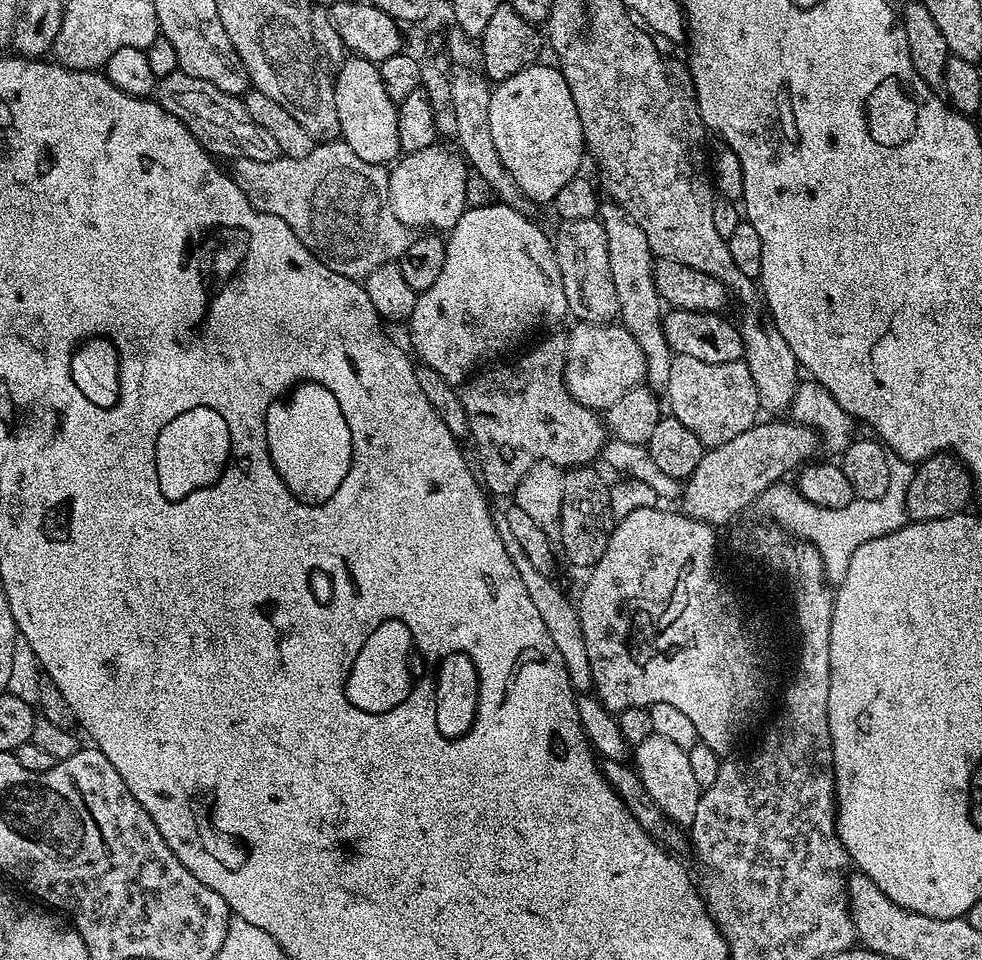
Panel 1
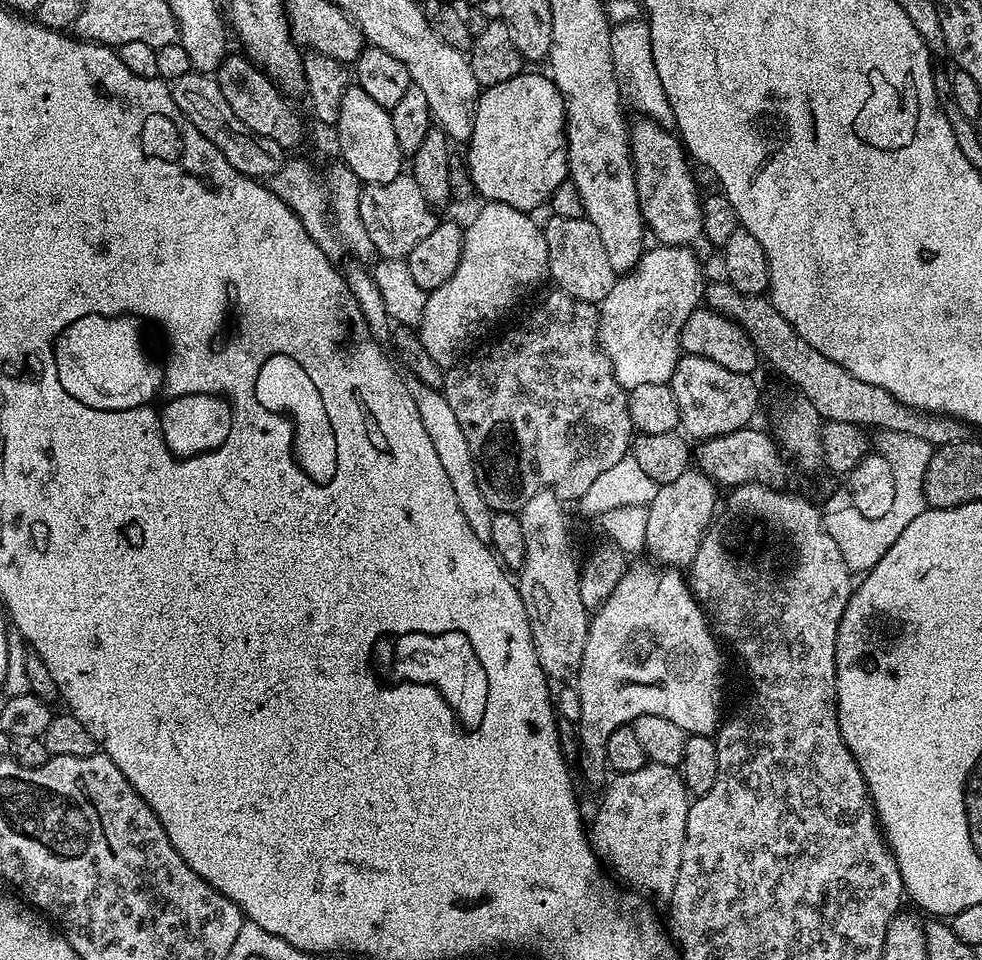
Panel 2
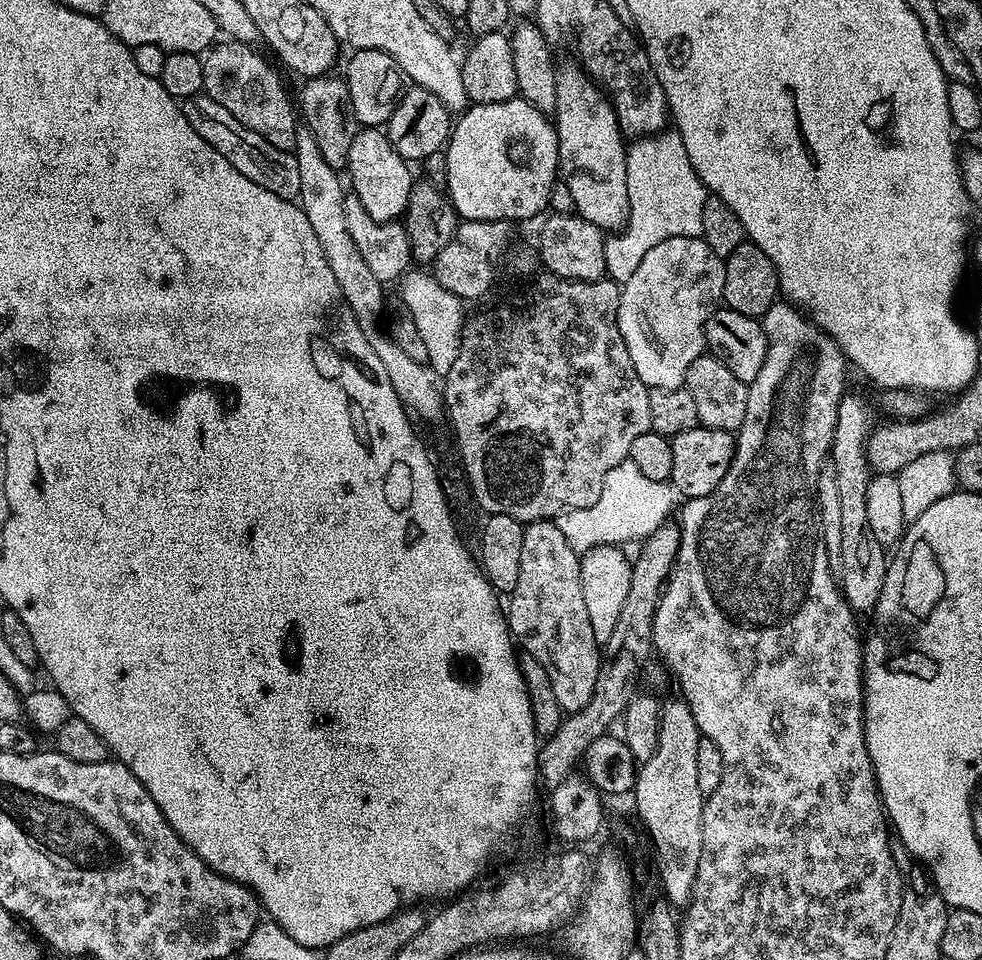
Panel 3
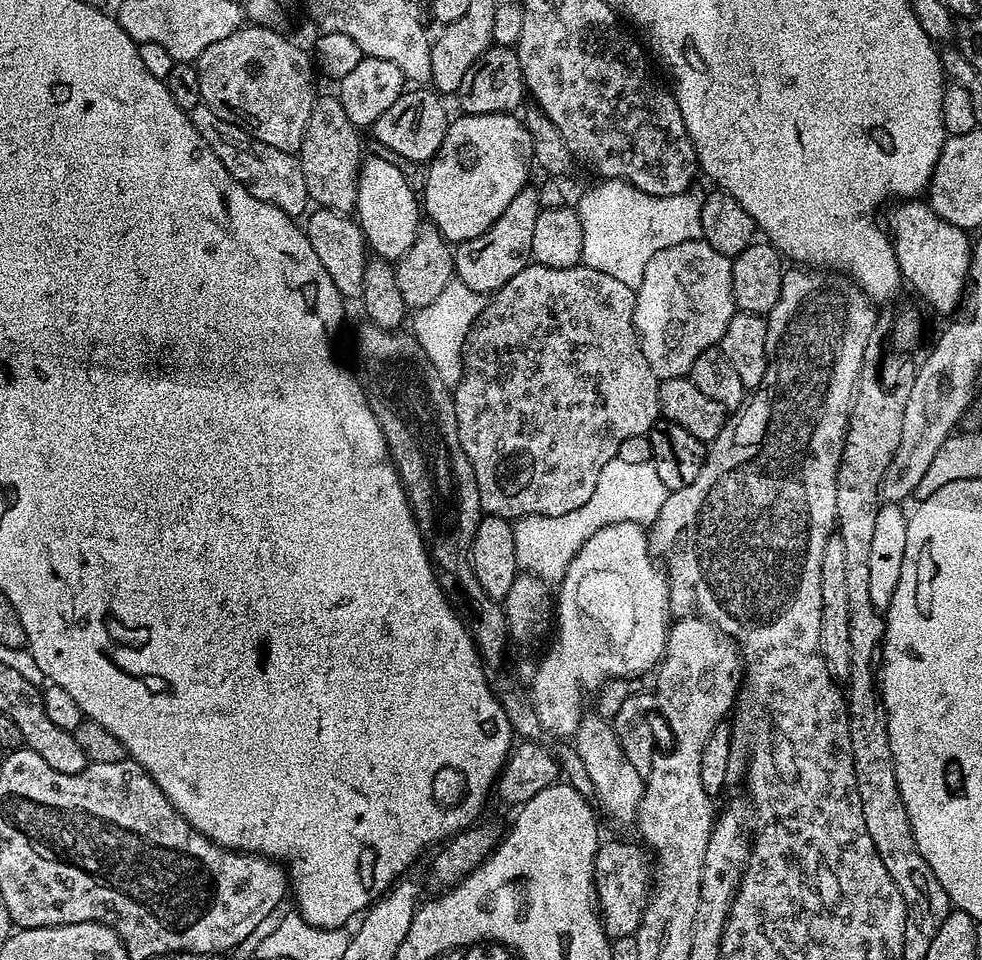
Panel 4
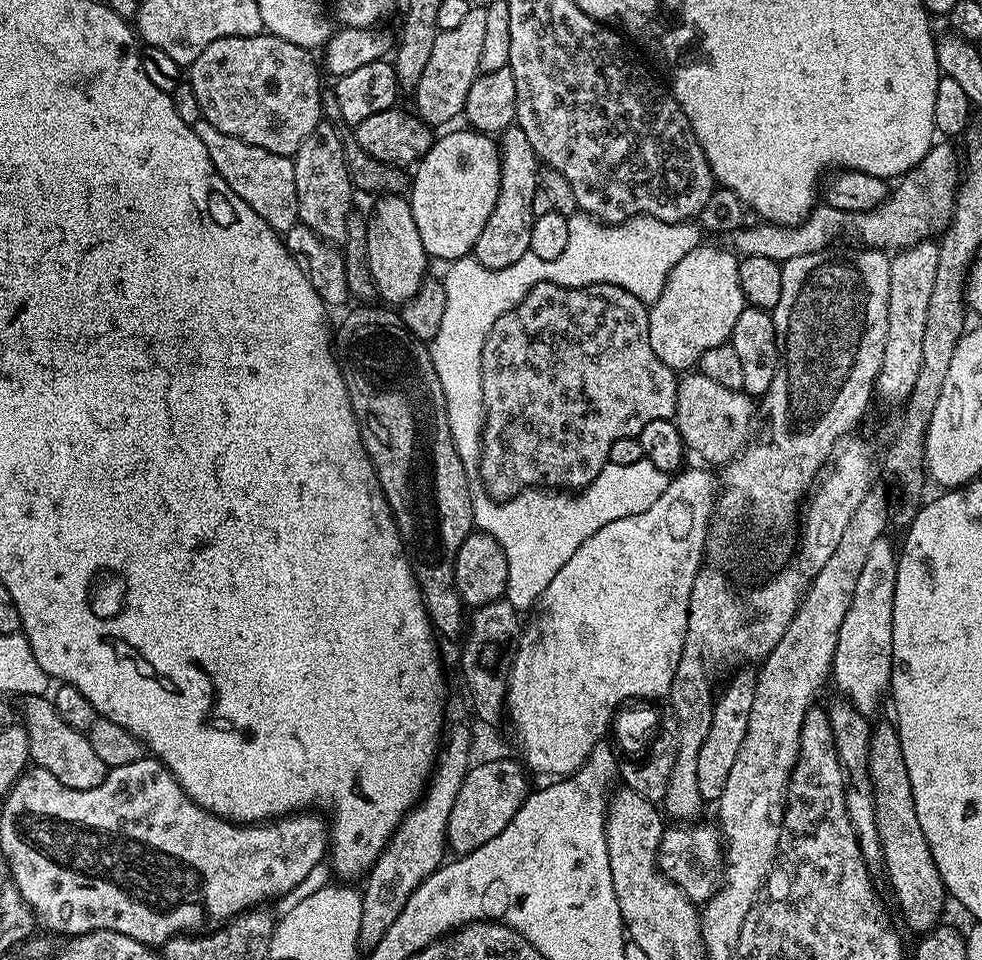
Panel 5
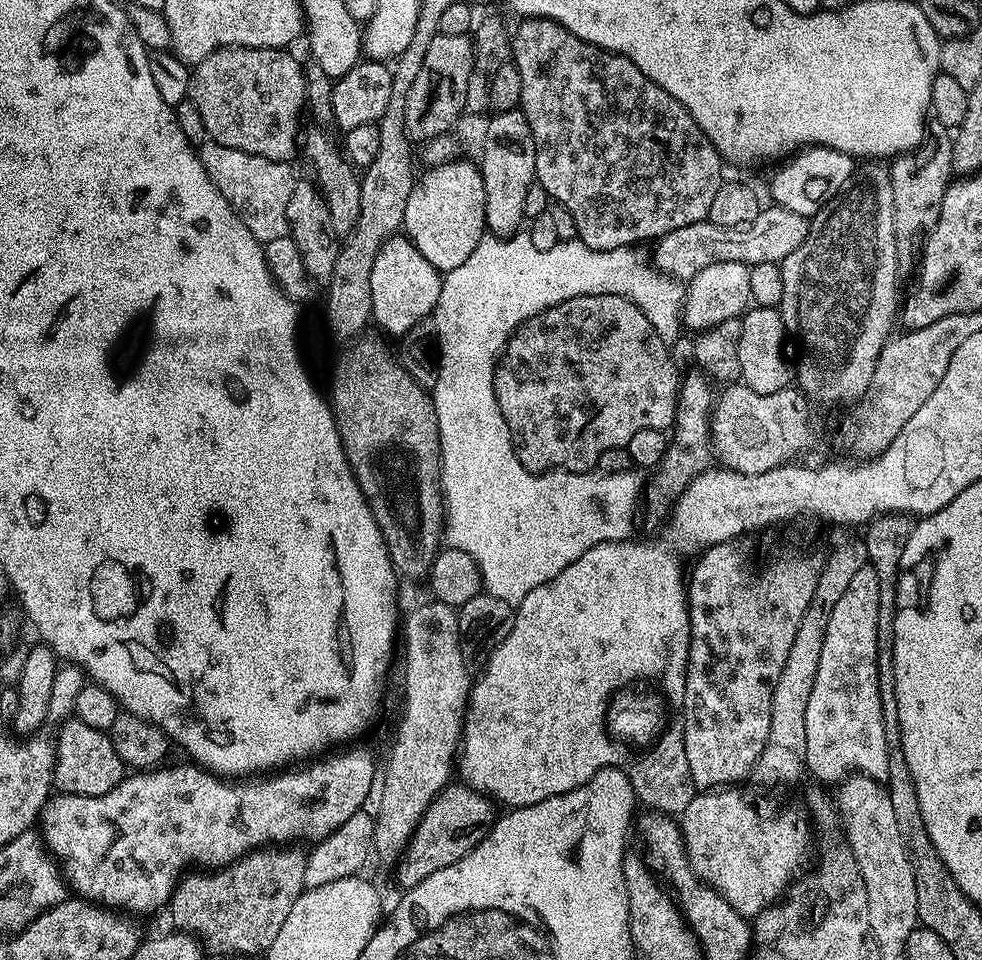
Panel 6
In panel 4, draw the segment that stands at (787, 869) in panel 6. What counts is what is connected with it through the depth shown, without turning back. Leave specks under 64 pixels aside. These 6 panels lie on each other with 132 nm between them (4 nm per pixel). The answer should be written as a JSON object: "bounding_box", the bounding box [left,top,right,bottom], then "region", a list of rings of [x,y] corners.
{"bounding_box":[596,842,654,940],"region":[[[604,842],[596,852],[596,898],[600,902],[604,931],[612,940],[636,935],[644,908],[650,899],[654,868],[649,853],[639,843],[636,844]]]}

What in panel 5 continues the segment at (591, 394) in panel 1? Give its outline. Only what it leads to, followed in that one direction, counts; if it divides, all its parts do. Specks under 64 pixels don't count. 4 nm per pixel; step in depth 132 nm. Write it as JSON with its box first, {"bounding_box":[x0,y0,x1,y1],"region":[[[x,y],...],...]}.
{"bounding_box":[649,246,746,370],"region":[[[701,246],[690,250],[670,270],[662,294],[649,307],[650,350],[674,370],[695,369],[706,350],[729,343],[734,322],[746,306],[738,278],[740,260],[724,248]]]}

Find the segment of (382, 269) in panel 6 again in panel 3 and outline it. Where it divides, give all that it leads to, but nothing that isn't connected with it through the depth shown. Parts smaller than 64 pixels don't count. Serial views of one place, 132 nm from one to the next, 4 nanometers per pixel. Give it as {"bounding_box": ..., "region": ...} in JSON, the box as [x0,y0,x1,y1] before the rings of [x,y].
{"bounding_box":[346,127,414,223],"region":[[[361,127],[350,142],[346,176],[348,172],[351,191],[359,198],[370,218],[391,223],[403,217],[404,211],[408,209],[410,190],[414,183],[414,175],[408,168],[411,168],[409,161],[401,158],[380,128]]]}

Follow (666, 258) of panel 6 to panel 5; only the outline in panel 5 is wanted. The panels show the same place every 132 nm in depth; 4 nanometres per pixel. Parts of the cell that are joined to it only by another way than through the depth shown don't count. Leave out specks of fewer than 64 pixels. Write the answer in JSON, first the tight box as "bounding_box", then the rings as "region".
{"bounding_box":[730,142,962,262],"region":[[[936,142],[932,149],[910,171],[899,177],[900,184],[891,189],[890,195],[879,208],[871,212],[843,212],[831,208],[826,202],[812,209],[800,224],[769,224],[756,222],[747,228],[731,233],[730,248],[741,257],[770,258],[783,262],[790,258],[802,258],[802,254],[814,254],[831,249],[835,240],[845,236],[849,245],[877,250],[899,250],[920,244],[923,240],[943,233],[952,221],[957,187],[961,181],[962,160],[951,148],[951,143]]]}

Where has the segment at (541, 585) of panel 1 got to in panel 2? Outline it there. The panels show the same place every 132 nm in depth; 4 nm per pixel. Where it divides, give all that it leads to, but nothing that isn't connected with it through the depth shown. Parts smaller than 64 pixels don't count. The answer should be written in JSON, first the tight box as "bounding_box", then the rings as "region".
{"bounding_box":[408,379,492,542],"region":[[[409,379],[408,389],[414,398],[414,406],[418,406],[418,414],[422,418],[422,426],[426,426],[426,434],[430,434],[430,442],[434,446],[434,451],[438,453],[438,459],[441,460],[442,466],[446,469],[446,474],[450,477],[450,484],[454,486],[454,494],[458,497],[458,506],[466,514],[466,520],[472,524],[472,529],[485,542],[492,540],[492,508],[482,498],[482,490],[478,490],[478,474],[474,474],[474,458],[470,454],[470,446],[466,442],[466,434],[462,434],[462,425],[458,422],[454,410],[450,407],[450,402],[446,402],[443,391],[439,388],[431,388],[422,382]]]}

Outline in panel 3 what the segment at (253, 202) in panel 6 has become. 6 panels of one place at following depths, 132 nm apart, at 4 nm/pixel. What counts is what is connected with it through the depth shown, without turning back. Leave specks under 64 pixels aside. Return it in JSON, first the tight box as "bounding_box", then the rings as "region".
{"bounding_box":[182,94,299,200],"region":[[[206,94],[191,96],[183,101],[182,107],[190,126],[194,126],[194,130],[198,130],[198,134],[202,134],[202,138],[206,138],[206,142],[218,150],[218,154],[222,154],[236,169],[246,174],[250,182],[258,182],[258,186],[266,186],[270,194],[278,194],[287,200],[299,197],[298,162],[292,152],[270,146],[262,134],[254,134],[254,130],[242,126],[242,122],[238,122],[238,118],[234,118],[226,106],[218,106],[218,102]]]}

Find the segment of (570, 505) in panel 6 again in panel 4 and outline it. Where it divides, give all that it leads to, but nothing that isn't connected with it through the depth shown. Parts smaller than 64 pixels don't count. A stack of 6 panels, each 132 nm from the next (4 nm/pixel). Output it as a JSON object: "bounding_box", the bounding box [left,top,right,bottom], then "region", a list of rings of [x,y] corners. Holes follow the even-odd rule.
{"bounding_box":[411,179,702,582],"region":[[[601,179],[596,183],[600,184],[594,185],[589,192],[582,193],[580,204],[575,205],[582,222],[582,262],[588,268],[602,270],[602,274],[610,274],[610,278],[618,278],[618,282],[626,282],[626,286],[636,289],[642,282],[642,274],[646,274],[646,262],[650,262],[650,258],[654,258],[658,250],[701,239],[702,196],[696,190],[673,196],[651,196],[638,190],[633,184],[627,184],[625,180]],[[454,278],[448,283],[446,290],[442,290],[442,294],[438,294],[438,298],[430,302],[430,306],[415,309],[411,317],[411,331],[444,384],[455,386],[462,378],[466,336],[470,334],[478,314],[482,314],[485,303],[485,297],[481,293],[470,290],[470,286]],[[617,459],[606,462],[594,495],[586,501],[586,506],[578,506],[578,510],[570,510],[570,514],[561,516],[521,516],[513,523],[514,550],[521,569],[545,582],[563,580],[573,558],[591,536],[611,524],[630,522],[651,525],[658,518],[668,493],[668,487],[662,478],[658,478],[658,470],[654,470],[652,463]]]}

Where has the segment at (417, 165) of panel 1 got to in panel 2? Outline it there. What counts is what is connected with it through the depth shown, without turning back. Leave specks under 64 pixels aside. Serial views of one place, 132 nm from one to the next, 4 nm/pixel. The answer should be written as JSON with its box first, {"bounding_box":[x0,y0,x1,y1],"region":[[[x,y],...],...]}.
{"bounding_box":[360,174,438,260],"region":[[[402,174],[398,178],[394,178],[394,182],[389,184],[373,184],[371,186],[365,187],[360,194],[360,220],[363,221],[368,231],[368,237],[372,243],[372,248],[375,251],[380,251],[379,255],[386,260],[404,260],[409,254],[410,250],[414,250],[414,246],[418,246],[418,242],[422,242],[422,238],[427,238],[432,231],[434,231],[434,226],[438,222],[437,213],[434,211],[431,204],[428,203],[428,199],[422,194],[422,186],[418,186],[418,182],[410,174]]]}

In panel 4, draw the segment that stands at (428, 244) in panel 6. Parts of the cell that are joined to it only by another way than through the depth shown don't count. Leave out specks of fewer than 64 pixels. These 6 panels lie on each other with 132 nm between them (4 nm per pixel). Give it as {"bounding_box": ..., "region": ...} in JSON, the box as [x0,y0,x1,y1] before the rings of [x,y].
{"bounding_box":[422,114,534,246],"region":[[[460,114],[449,123],[446,138],[426,171],[426,190],[422,208],[427,219],[455,246],[467,240],[479,240],[514,202],[514,194],[529,187],[528,175],[534,171],[532,135],[519,115]]]}

